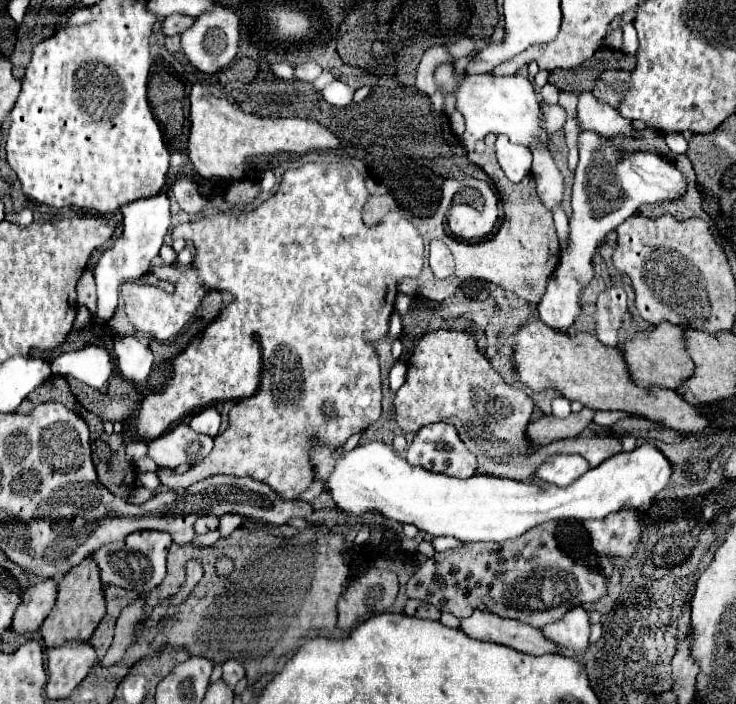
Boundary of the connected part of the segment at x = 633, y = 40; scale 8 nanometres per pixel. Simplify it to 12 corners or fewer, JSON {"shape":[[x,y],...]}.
{"shape":[[632,22],[622,26],[622,52],[636,54],[638,36]]}

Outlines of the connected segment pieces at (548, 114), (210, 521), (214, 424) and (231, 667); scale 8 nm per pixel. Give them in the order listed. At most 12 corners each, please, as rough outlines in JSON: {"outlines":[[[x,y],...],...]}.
{"outlines":[[[540,104],[542,126],[552,138],[564,126],[564,110]],[[200,516],[194,524],[196,534],[218,528],[216,516]],[[206,408],[192,418],[192,430],[214,438],[220,428],[216,408]],[[238,660],[224,662],[222,678],[234,688],[246,676]]]}

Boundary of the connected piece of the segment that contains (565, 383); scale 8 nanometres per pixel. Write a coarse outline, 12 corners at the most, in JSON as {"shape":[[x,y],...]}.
{"shape":[[538,318],[512,334],[514,380],[586,408],[698,434],[674,390],[636,386],[618,348]]}

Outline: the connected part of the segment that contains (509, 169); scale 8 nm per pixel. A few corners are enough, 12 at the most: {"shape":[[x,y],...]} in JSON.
{"shape":[[496,138],[496,160],[512,182],[530,174],[530,150]]}

